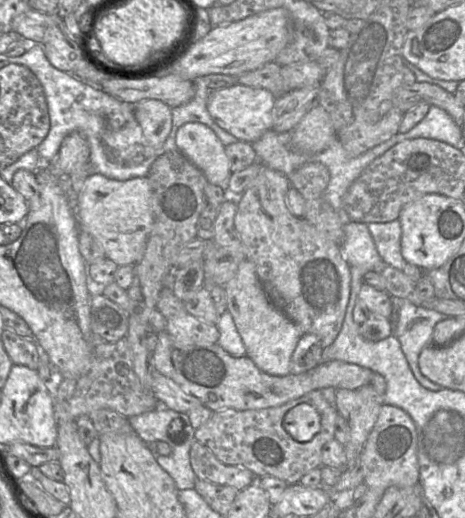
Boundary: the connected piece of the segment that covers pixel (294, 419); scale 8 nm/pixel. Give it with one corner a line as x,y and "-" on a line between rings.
300,403
284,415
283,427
294,440
307,442
320,431
320,415
312,405

